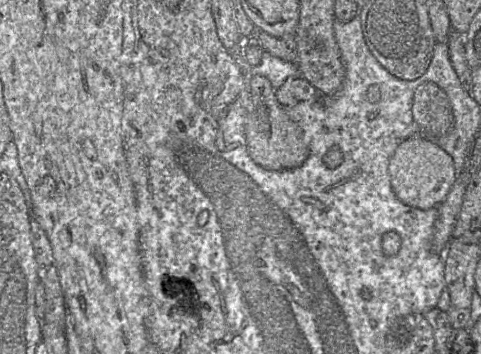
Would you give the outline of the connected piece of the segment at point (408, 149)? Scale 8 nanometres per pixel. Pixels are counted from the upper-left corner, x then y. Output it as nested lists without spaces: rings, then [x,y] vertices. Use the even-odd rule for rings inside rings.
[[[413,136],[396,148],[390,159],[388,172],[395,196],[403,204],[421,210],[437,207],[456,180],[452,157],[434,141],[423,136]]]

